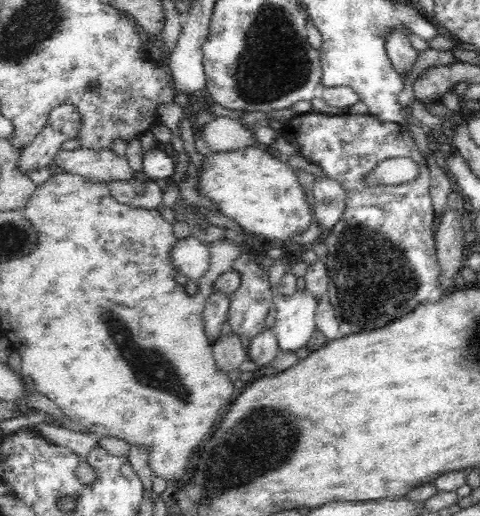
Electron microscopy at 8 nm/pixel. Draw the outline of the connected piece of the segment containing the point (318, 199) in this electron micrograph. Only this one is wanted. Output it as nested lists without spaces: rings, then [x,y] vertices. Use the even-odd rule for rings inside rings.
[[[316,175],[309,190],[313,196],[314,218],[322,232],[327,234],[345,214],[346,192],[336,180]]]

